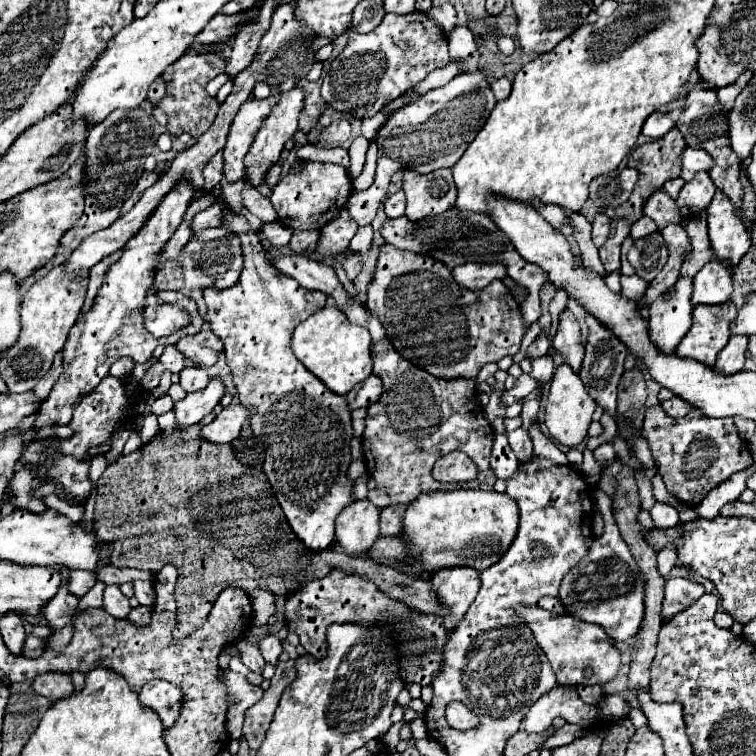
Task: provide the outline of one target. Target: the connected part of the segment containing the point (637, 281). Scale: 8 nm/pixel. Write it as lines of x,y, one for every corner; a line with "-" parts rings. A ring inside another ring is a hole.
620,274
620,284
622,284
622,292
624,292
624,296
626,298
630,298
630,300
640,300
642,298
642,294
644,294
644,290
646,290
646,280
642,280
640,276
624,276
624,274

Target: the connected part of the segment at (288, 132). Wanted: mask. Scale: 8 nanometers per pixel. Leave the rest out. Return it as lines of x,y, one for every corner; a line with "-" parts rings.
294,86
292,90
280,94
278,104
272,108
270,116
262,122
262,126
260,126
260,130
256,134
256,140
254,140
254,144
250,148
250,152
246,154
246,178
248,178
250,184
258,186
264,180
266,170
278,160
284,144
298,132
298,118
302,114
302,110
304,110
304,88

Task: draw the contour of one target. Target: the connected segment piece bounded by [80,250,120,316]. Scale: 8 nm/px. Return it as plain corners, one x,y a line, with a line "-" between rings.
118,250
116,254
110,254
108,258
102,258
96,266
92,266
90,276
88,276
88,292
86,292
86,300
84,300
84,306
82,306
82,310
80,310
80,316
86,314
86,312
92,308
94,298
96,298
96,292
100,290
100,286
102,286
102,282
104,282
104,272
108,270
108,266
110,266
112,262
116,262
118,256
120,256
120,250

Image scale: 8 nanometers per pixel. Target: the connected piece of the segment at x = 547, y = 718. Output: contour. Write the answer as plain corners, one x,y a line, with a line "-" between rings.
556,686
548,694
544,694
544,698
536,700
532,710
528,710
528,714
524,716
520,730
544,736
556,716
564,718
570,724
588,728
598,720
598,708
582,704
576,690
566,690
566,686

